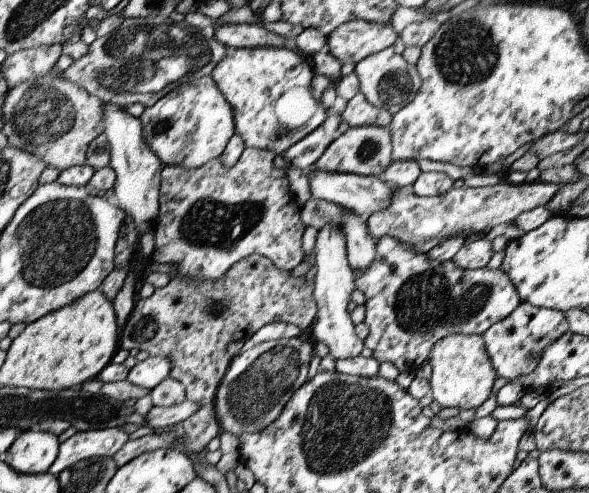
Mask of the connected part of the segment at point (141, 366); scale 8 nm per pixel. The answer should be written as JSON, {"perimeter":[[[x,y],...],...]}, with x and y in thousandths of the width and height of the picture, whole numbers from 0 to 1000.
{"perimeter":[[[258,720],[219,751],[216,771],[229,783],[258,793],[289,765],[290,753],[292,738],[282,722]]]}

